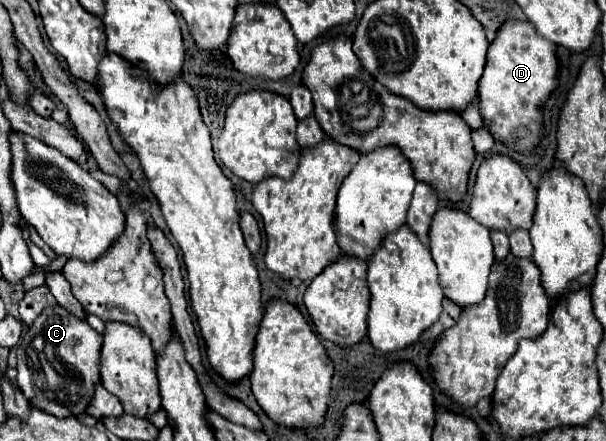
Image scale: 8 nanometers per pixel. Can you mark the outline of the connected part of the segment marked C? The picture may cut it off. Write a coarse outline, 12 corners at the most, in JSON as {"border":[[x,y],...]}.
{"border":[[47,306],[17,344],[31,406],[79,416],[103,336]]}

